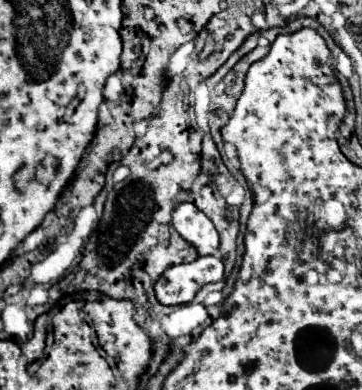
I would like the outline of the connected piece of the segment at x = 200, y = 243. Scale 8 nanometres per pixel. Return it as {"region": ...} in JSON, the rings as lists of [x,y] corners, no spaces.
{"region":[[[180,203],[172,211],[172,225],[186,241],[196,247],[199,256],[214,255],[218,252],[218,231],[194,203]]]}

